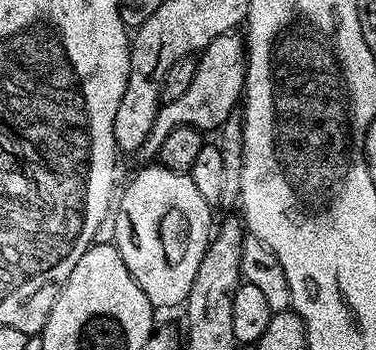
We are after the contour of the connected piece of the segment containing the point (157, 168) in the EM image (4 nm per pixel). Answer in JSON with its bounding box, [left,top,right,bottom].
[111,163,215,311]

